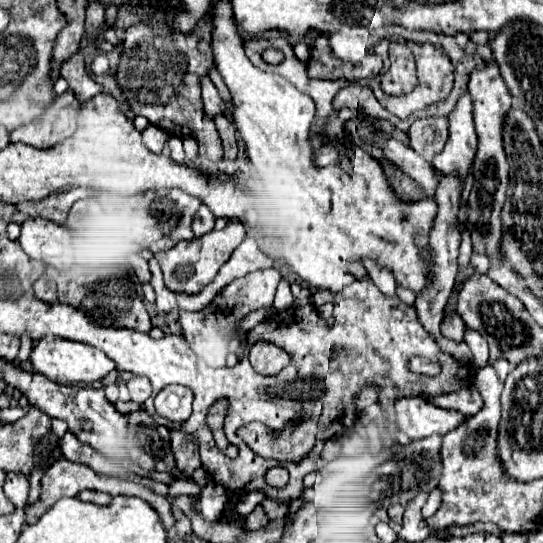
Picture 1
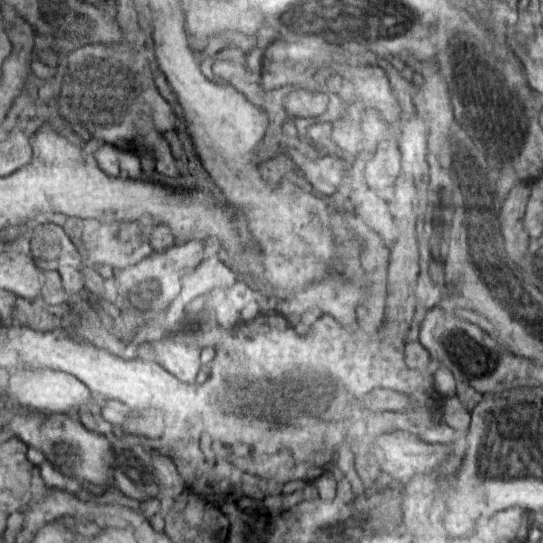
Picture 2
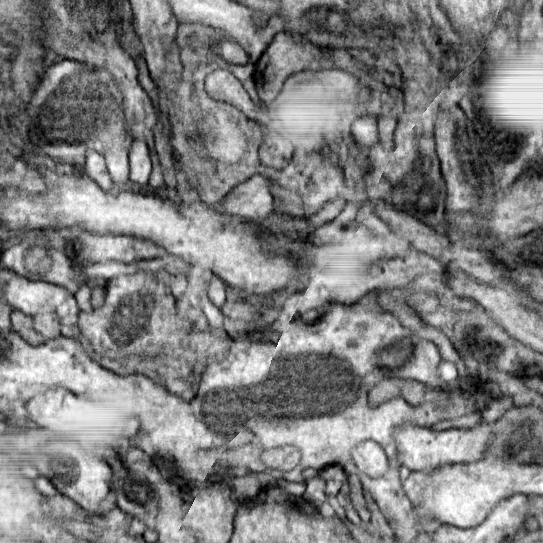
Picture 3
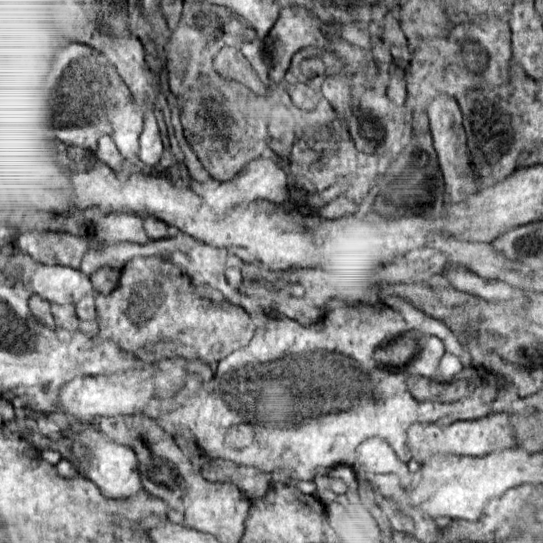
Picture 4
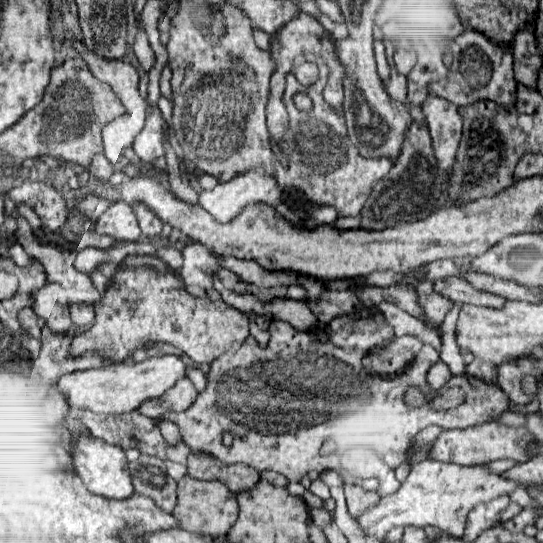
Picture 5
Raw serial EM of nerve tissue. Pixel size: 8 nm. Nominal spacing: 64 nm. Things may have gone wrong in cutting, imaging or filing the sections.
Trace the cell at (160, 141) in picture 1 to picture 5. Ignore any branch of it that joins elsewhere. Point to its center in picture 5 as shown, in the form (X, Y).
(101, 167)

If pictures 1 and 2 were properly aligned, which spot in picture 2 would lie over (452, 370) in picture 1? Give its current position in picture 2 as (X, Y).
(419, 402)

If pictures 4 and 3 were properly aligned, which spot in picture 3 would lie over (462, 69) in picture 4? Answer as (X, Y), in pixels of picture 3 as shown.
(468, 76)

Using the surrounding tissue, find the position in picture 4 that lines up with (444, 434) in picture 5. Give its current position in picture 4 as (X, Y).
(455, 426)

